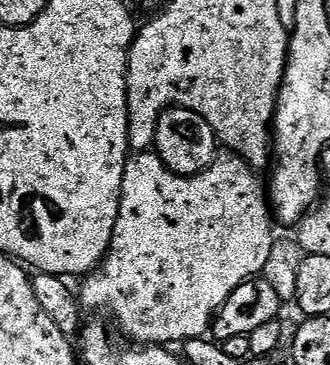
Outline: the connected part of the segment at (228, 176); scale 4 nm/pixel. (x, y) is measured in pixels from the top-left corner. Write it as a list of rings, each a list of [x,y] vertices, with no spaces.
[[[227,149],[221,150],[215,161],[205,171],[197,175],[176,175],[159,159],[148,153],[136,153],[129,158],[128,164],[124,166],[122,177],[122,193],[120,194],[120,212],[118,221],[114,225],[114,237],[108,246],[108,253],[104,256],[95,273],[89,274],[83,280],[84,288],[79,288],[78,298],[85,308],[92,307],[97,303],[100,307],[109,307],[114,318],[120,322],[120,327],[136,339],[140,345],[182,345],[187,339],[203,339],[209,334],[212,321],[216,314],[226,305],[230,293],[238,289],[238,285],[247,283],[248,280],[257,278],[263,272],[266,260],[270,257],[270,249],[276,244],[277,236],[272,235],[272,223],[274,215],[270,210],[270,199],[266,194],[266,187],[260,184],[261,176],[252,170],[252,166],[243,159]]]

